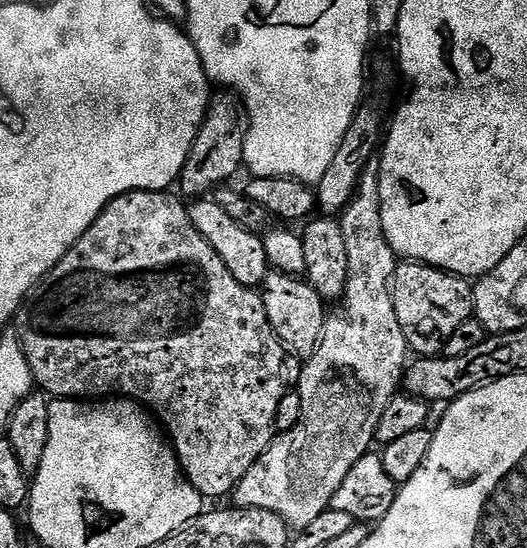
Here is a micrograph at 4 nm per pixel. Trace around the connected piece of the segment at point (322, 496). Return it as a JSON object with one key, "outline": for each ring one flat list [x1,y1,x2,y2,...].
{"outline":[[372,159,366,164,366,170,362,173,362,178,358,184,358,191,346,208,340,214,340,224,342,226,342,234,344,235,344,247,348,247,348,279,346,280,346,289,341,295,338,310,331,312,326,318,326,326,322,332,320,343,316,347,316,351,310,357,305,358,302,374,298,377,298,385,296,391,300,395,300,407,302,408,302,417,296,423,296,427,292,427,287,433,278,433,274,440,271,441,265,451,260,455,260,459,256,459,256,463,252,463,252,467,248,471,248,475,244,475,244,479,239,483,237,489,232,494,233,504,239,509,263,509,264,511,272,511,279,519,286,522,291,530,297,531,308,527,308,523,312,523,312,519,316,519,316,515,320,515,325,509,330,508,330,500,332,495,336,495,336,487,340,487,340,483,344,483,344,475,348,475,348,471,352,471,352,466,356,464,356,459,360,459,364,454,371,452,372,446,375,444,377,435,377,424,383,415,385,408,396,394,399,392,400,386,404,381,404,370,408,365,408,346,404,339,404,331,400,331,400,323,396,319,396,311,394,310,394,295,392,292,392,282,394,279,394,270,396,268,396,258,392,247,388,243,388,239,384,235,384,223,380,219,380,179,378,178,378,163]]}

